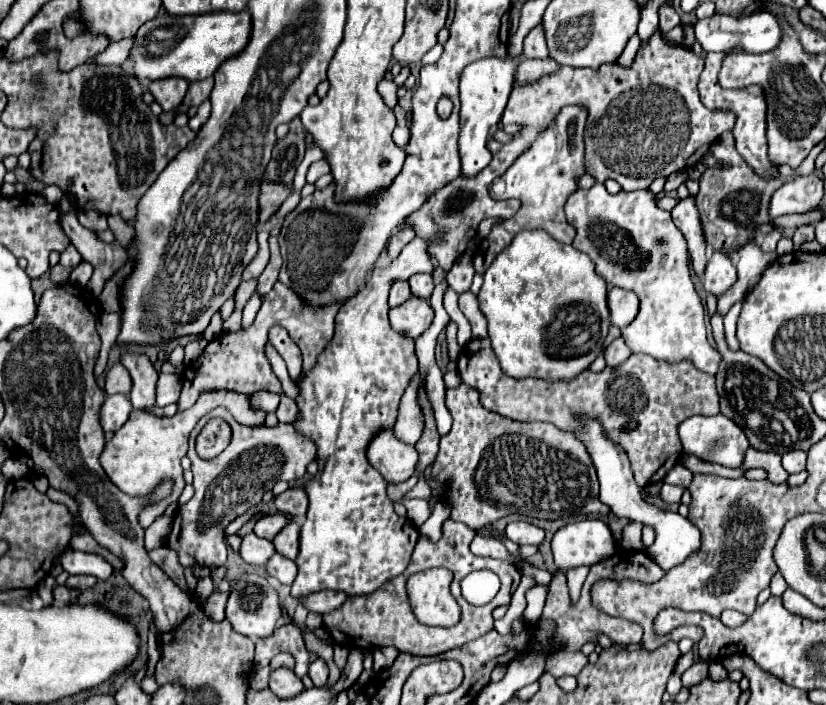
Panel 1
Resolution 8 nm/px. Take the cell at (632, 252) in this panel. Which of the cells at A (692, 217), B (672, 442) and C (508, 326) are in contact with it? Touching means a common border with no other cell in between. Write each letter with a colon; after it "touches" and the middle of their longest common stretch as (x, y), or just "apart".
A: touches (680, 232)
B: touches (675, 362)
C: touches (608, 285)

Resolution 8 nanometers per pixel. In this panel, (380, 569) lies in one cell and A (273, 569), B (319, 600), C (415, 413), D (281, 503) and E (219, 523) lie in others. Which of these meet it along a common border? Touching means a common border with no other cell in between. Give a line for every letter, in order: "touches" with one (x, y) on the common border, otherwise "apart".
A: touches (296, 571)
B: touches (324, 589)
C: touches (400, 400)
D: touches (307, 498)
E: touches (308, 438)

